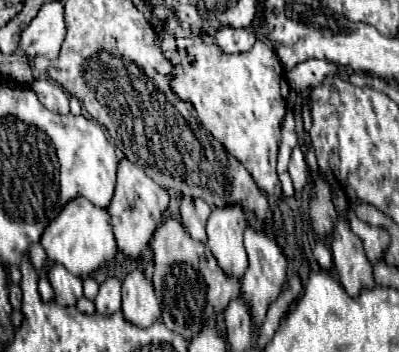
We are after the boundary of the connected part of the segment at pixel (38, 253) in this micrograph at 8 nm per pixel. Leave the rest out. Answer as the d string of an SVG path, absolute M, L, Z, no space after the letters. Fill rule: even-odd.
M37 242L35 246L31 246L31 248L29 248L29 254L31 254L31 262L33 262L33 266L35 266L37 270L45 266L47 254L45 254L45 248L43 248L39 242Z

